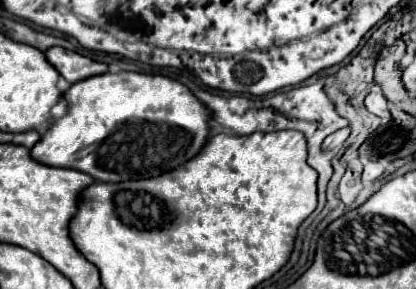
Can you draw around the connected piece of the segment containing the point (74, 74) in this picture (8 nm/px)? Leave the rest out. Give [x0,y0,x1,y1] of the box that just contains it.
[44,47,108,92]

